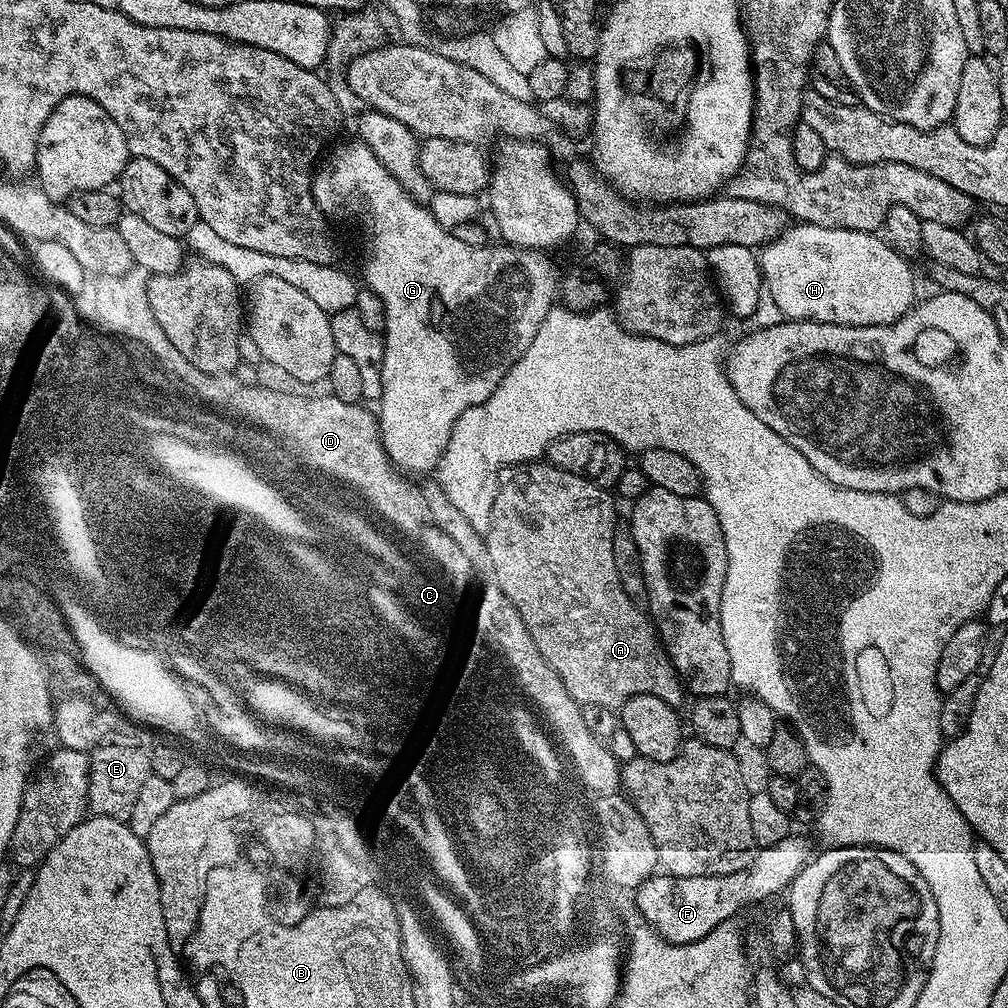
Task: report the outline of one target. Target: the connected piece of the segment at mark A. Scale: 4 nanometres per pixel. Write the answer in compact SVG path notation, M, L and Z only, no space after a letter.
M547 462L512 464L509 468L501 468L496 473L494 491L490 496L492 509L490 510L490 526L486 533L490 571L496 576L497 584L504 592L504 597L511 602L514 611L522 618L522 622L526 622L526 630L530 630L530 638L534 638L542 658L546 658L546 662L558 674L558 678L562 678L566 690L570 690L572 697L581 706L593 704L596 708L616 710L638 694L654 694L654 698L662 698L662 702L680 706L684 696L686 697L686 689L676 668L670 662L668 651L660 642L656 626L652 623L649 613L637 601L628 597L618 578L618 566L614 566L614 530L618 517L616 517L616 508L608 496L611 496L609 489L600 487L594 481L586 479L585 476L579 476L570 470L562 470Z

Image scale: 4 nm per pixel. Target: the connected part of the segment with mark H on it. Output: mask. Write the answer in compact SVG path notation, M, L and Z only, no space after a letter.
M796 222L785 228L777 240L771 240L759 249L758 259L767 295L778 302L778 310L782 310L782 314L789 320L813 320L846 326L892 324L905 316L918 300L916 280L908 265L911 263L886 239L870 232Z

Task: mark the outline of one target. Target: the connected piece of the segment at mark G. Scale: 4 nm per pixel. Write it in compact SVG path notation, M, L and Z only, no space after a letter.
M359 138L351 139L345 144L338 145L332 153L329 151L319 161L318 167L312 174L312 197L325 216L329 218L345 216L346 219L352 220L357 216L361 226L364 227L365 234L368 235L368 241L364 244L363 283L371 292L378 294L378 298L382 298L386 310L386 322L382 333L384 343L384 359L381 362L382 394L378 401L380 436L385 452L401 473L428 472L431 468L433 471L439 465L440 455L446 450L448 439L454 430L454 422L458 422L460 415L470 406L478 406L486 402L486 398L494 394L502 378L512 369L514 362L518 362L518 358L526 354L526 346L534 342L534 334L538 334L538 326L542 326L542 318L546 318L546 314L557 303L558 274L556 276L555 266L544 257L547 255L535 248L517 248L514 244L503 242L468 245L466 241L460 241L452 230L444 228L433 218L431 211L425 205L416 204L414 198L410 198L410 194L406 194L406 190L398 186L394 174L390 174L390 170L382 166L374 150L370 150Z

